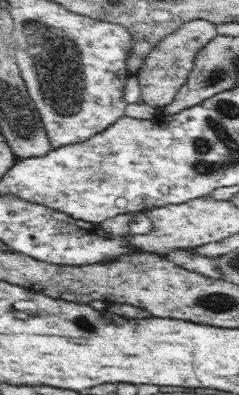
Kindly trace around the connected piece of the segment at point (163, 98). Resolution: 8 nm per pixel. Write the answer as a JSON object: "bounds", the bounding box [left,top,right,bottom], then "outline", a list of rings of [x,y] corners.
{"bounds":[135,20,218,109],"outline":[[[209,20],[189,21],[175,33],[167,35],[157,47],[150,51],[146,59],[143,60],[143,65],[135,74],[140,85],[140,98],[143,99],[143,103],[157,109],[171,103],[179,88],[187,82],[189,73],[193,69],[193,63],[195,63],[196,53],[218,35],[216,27],[217,25]]]}

